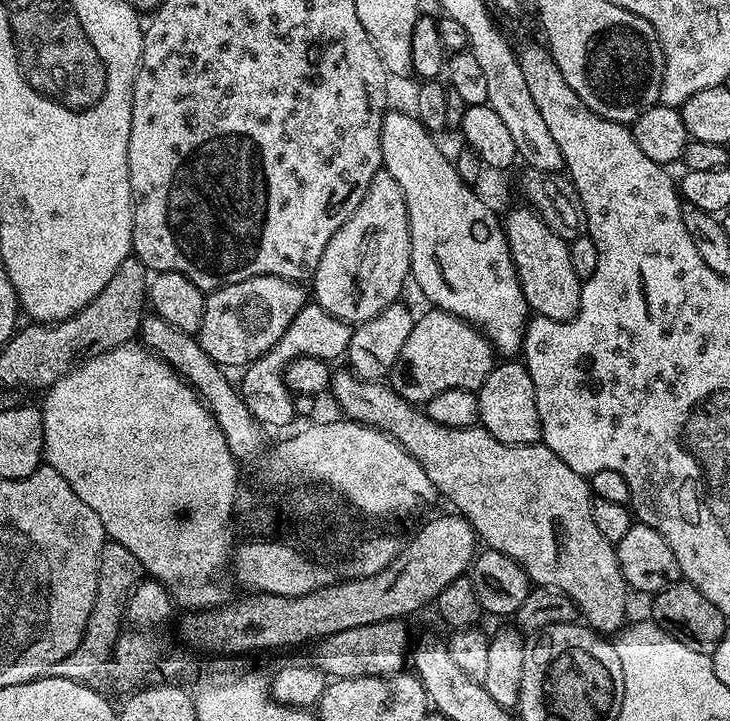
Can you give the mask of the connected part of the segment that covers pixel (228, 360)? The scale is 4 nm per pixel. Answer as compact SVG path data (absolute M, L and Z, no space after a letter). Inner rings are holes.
M255 276L246 282L234 282L225 288L217 288L204 298L204 313L198 339L202 350L215 364L225 369L243 369L253 364L259 356L265 356L282 338L282 334L294 322L294 318L306 303L303 283L283 280L277 276Z

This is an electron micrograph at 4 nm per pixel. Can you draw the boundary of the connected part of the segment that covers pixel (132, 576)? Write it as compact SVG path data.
M107 541L99 555L99 584L98 594L95 595L94 607L90 618L87 619L86 630L78 650L68 654L66 658L51 663L44 671L48 677L70 678L81 682L90 682L94 676L111 661L112 652L116 647L117 638L120 636L127 615L129 598L133 590L145 579L144 567L126 546L120 543Z

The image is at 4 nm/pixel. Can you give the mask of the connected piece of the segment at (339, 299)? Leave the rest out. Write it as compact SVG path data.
M381 170L374 174L370 186L366 190L366 198L358 202L358 210L346 218L346 222L326 242L326 250L322 250L322 258L316 271L310 277L310 288L316 291L315 303L322 305L334 318L345 320L353 326L374 318L386 306L397 303L401 299L400 291L404 283L409 283L412 271L412 247L410 246L410 226L406 214L406 198L402 198L402 190L398 182L390 178L390 174Z

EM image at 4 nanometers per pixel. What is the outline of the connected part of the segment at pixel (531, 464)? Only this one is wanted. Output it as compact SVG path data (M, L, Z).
M350 370L333 371L332 383L330 385L330 396L336 399L336 404L341 408L343 415L349 420L356 420L360 424L368 424L371 428L376 428L379 432L386 432L393 436L395 440L406 449L407 452L422 466L422 470L426 470L426 478L430 478L430 482L434 482L437 493L441 497L444 496L453 504L455 511L459 515L464 516L472 524L477 537L481 541L484 540L489 549L494 552L501 552L510 558L514 558L514 562L518 562L518 566L522 566L522 570L526 570L529 581L533 585L541 588L553 588L562 594L569 596L576 604L576 611L586 621L587 627L601 633L613 634L619 633L625 627L626 619L624 615L628 612L628 596L630 597L630 589L624 582L624 575L618 566L618 558L613 544L604 537L602 530L598 530L598 526L594 526L594 514L592 513L592 501L594 499L589 481L578 475L574 470L570 470L570 466L566 466L566 462L562 462L562 458L558 458L558 454L554 454L547 448L543 442L539 444L507 444L506 442L498 442L498 438L494 438L482 426L473 426L470 428L447 428L438 422L434 422L419 407L413 406L408 401L403 400L392 387L384 382L369 382L360 380Z

